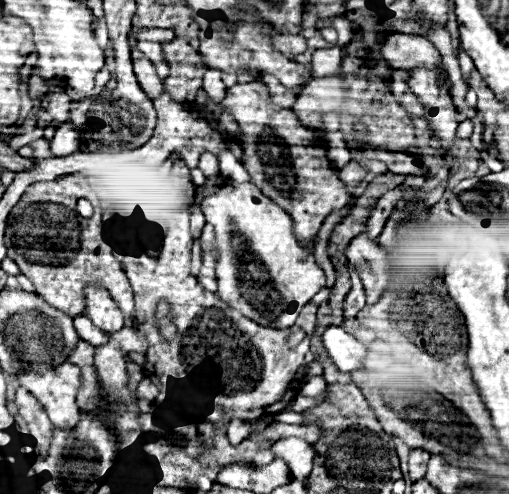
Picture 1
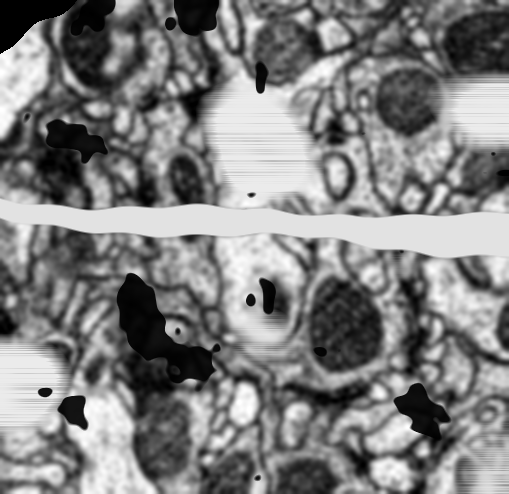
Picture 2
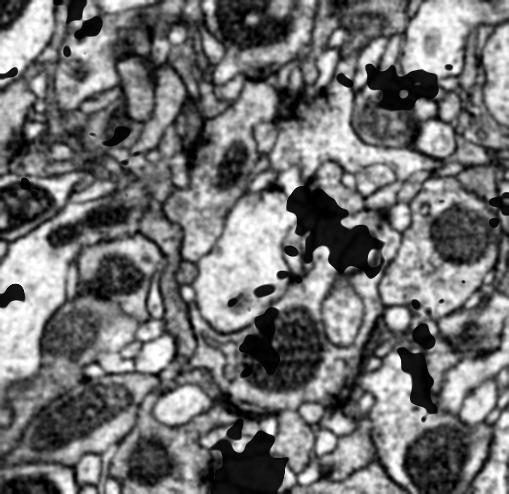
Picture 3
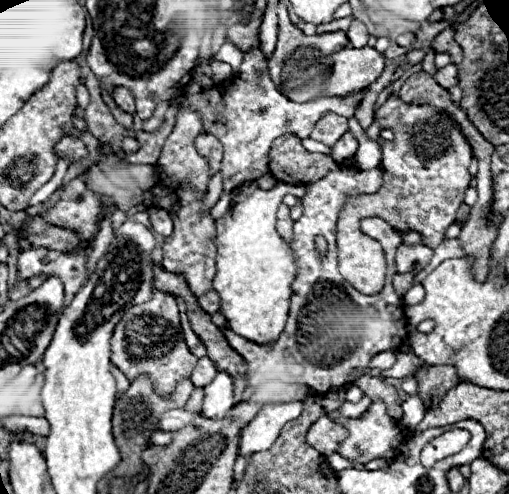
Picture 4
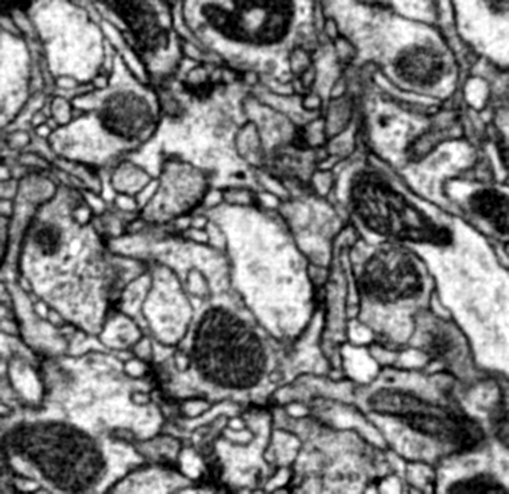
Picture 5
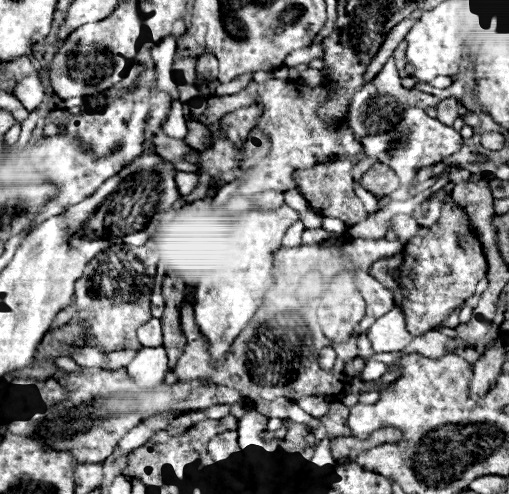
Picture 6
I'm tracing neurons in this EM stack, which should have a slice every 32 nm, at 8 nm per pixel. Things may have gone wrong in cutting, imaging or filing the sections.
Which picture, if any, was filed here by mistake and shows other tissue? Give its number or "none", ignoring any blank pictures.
none

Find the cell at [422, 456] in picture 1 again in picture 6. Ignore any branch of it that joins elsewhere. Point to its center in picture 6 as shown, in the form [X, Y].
[88, 477]

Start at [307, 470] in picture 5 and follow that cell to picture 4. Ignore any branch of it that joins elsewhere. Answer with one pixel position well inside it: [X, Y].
[289, 480]

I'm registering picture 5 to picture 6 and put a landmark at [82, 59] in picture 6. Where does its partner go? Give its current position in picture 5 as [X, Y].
[426, 59]

